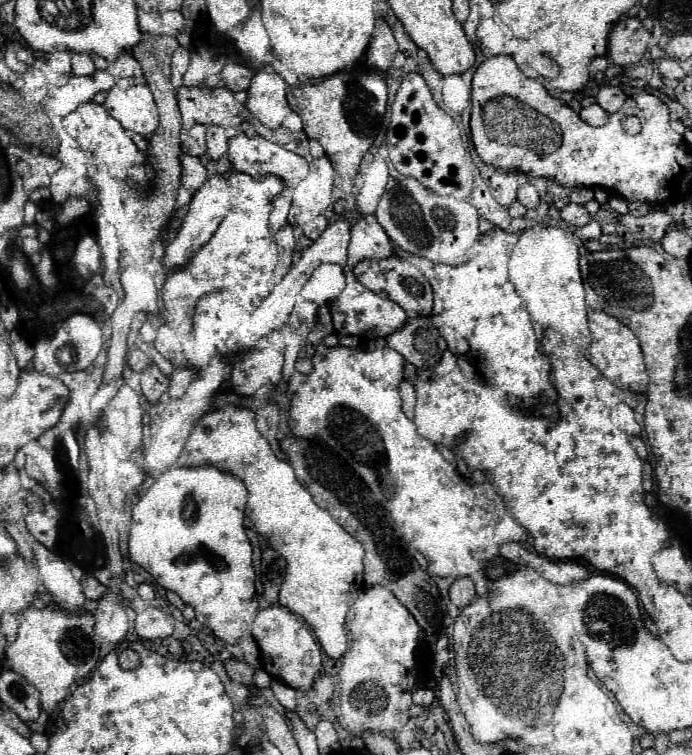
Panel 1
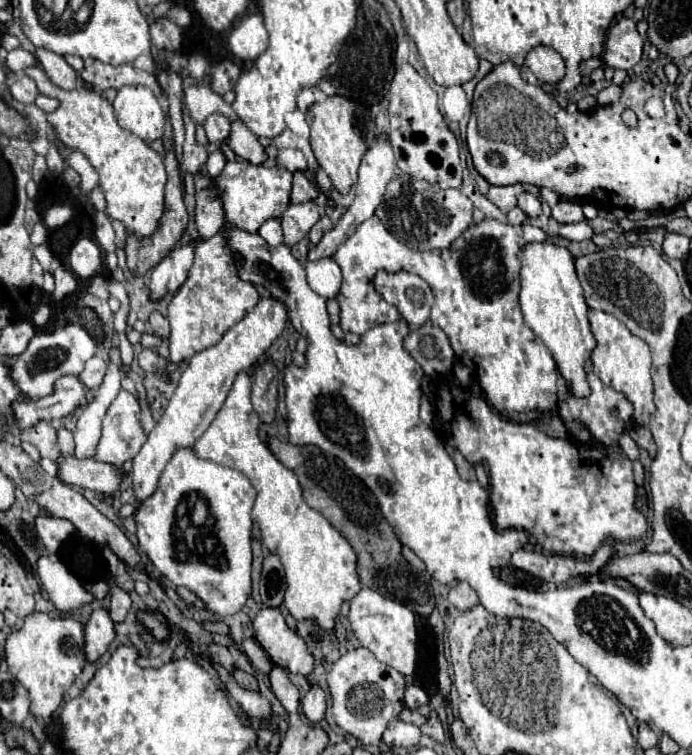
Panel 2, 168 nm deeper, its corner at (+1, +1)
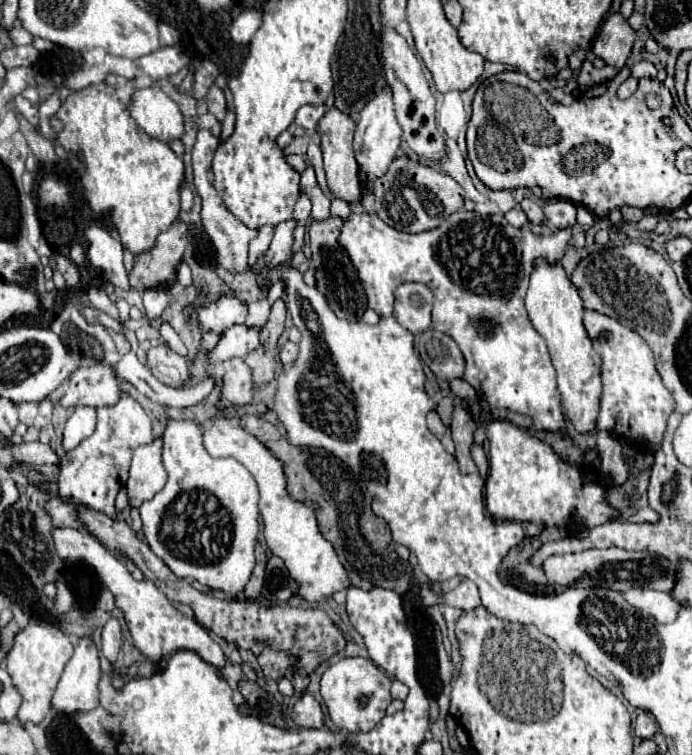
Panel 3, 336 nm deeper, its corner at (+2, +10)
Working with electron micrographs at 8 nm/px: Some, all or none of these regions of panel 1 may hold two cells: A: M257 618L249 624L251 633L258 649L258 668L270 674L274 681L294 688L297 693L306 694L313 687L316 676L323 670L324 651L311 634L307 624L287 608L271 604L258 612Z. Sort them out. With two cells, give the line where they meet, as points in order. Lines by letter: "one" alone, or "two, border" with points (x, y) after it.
A: one

